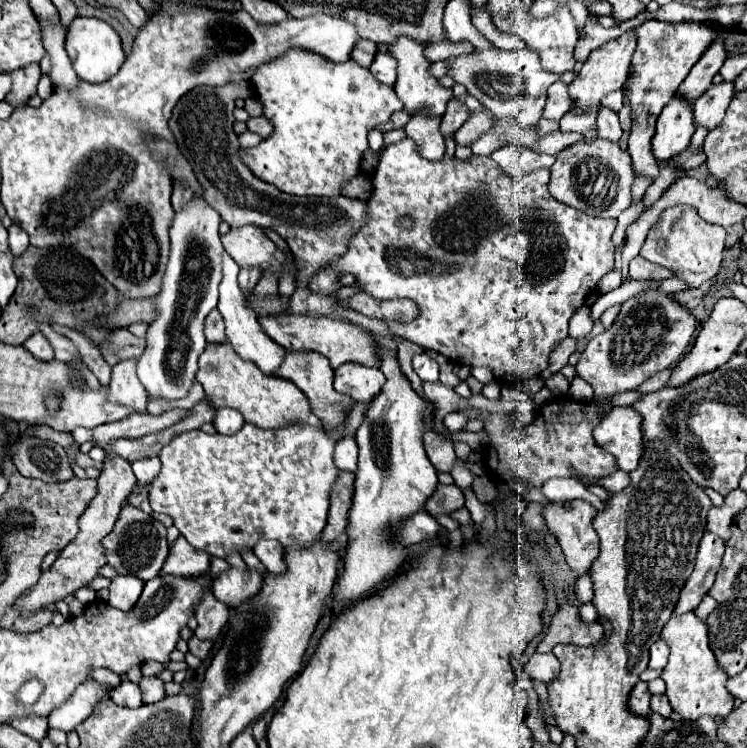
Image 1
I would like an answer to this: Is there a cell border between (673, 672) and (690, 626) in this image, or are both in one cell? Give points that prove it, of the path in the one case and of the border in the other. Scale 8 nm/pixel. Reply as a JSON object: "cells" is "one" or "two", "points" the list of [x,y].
{"cells":"one","points":[[673,670]]}

